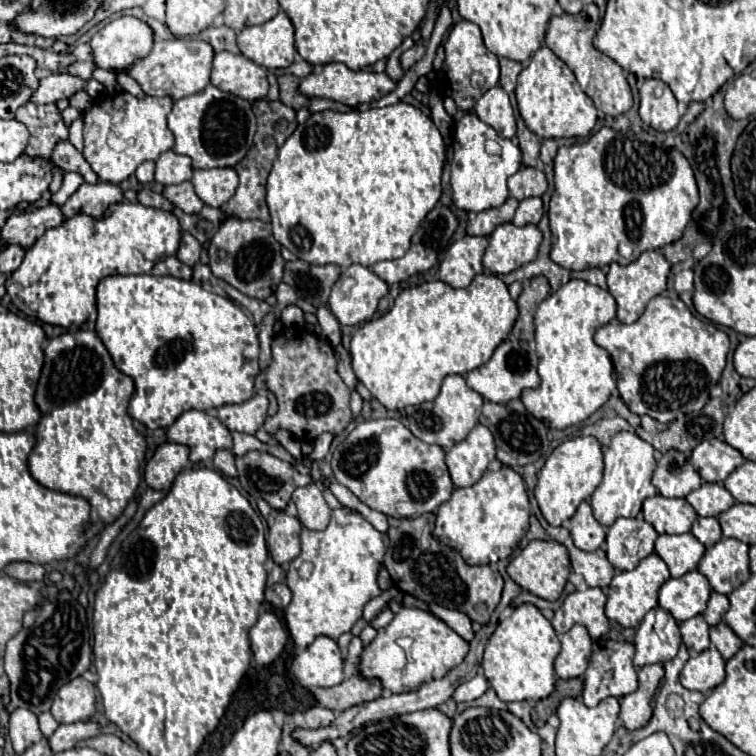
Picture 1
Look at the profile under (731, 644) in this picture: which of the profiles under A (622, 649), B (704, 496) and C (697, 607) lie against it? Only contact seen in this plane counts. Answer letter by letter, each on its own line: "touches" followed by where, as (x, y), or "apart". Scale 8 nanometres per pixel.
A: apart
B: apart
C: apart

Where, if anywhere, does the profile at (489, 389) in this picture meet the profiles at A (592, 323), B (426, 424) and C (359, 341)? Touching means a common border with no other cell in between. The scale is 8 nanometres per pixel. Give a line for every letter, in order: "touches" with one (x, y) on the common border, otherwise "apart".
A: touches (536, 371)
B: touches (473, 389)
C: touches (487, 360)

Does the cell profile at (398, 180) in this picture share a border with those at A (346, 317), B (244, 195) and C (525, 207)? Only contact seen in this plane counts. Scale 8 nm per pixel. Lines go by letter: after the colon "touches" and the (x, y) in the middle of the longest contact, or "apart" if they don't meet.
A: touches (358, 263)
B: touches (281, 146)
C: apart

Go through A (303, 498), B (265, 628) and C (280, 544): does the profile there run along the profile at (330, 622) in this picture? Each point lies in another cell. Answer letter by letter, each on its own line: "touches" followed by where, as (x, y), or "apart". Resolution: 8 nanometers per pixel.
A: touches (320, 529)
B: touches (286, 630)
C: touches (300, 548)

